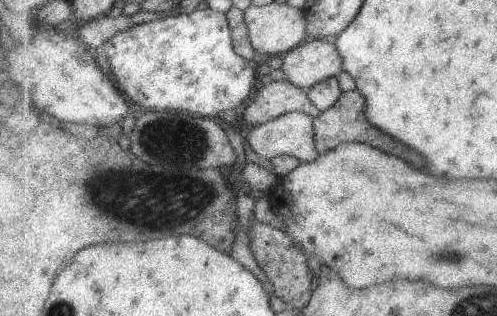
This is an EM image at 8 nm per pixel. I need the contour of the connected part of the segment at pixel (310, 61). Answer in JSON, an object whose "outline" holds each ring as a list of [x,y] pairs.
{"outline":[[[309,39],[289,51],[284,57],[283,70],[289,82],[311,89],[316,84],[341,74],[344,54],[336,39]]]}

